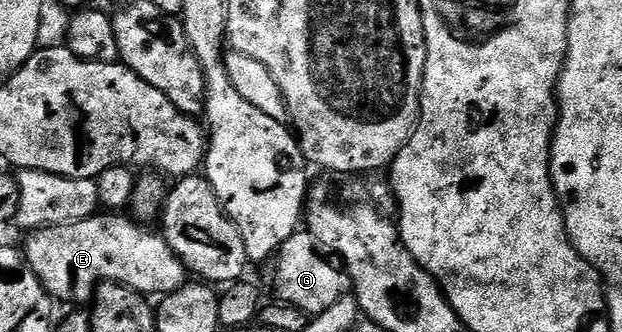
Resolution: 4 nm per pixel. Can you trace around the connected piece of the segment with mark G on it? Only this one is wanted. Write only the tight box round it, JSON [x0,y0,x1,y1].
[273,232,351,316]

